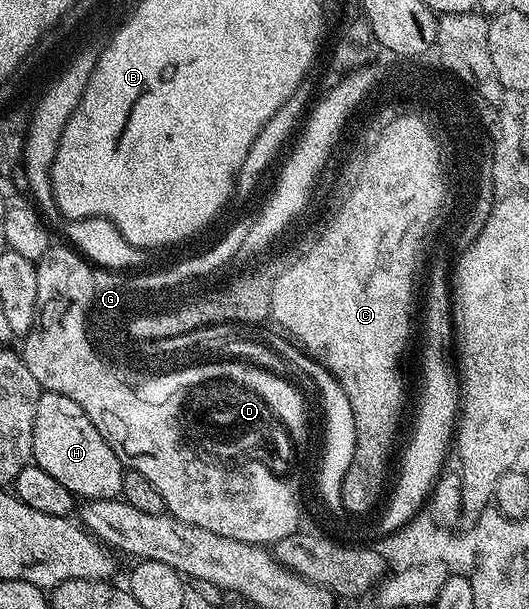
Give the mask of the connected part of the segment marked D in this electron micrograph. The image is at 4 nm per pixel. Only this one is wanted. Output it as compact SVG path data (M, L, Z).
M51 245L50 251L36 263L38 319L25 335L23 342L26 343L20 346L28 372L36 376L43 391L51 390L68 396L68 400L76 400L112 452L116 452L123 467L145 476L156 492L164 496L165 513L184 524L208 528L208 532L228 536L228 540L267 548L284 540L284 536L299 533L298 517L301 514L303 517L304 506L302 502L294 504L297 498L293 497L291 479L299 471L298 458L290 451L290 442L304 438L308 406L298 406L298 398L294 398L290 386L282 386L282 382L274 382L274 378L266 378L266 374L242 370L242 366L212 366L202 371L174 374L171 378L158 378L158 382L146 382L144 396L130 390L130 386L122 386L110 370L102 370L102 362L94 359L90 346L86 346L86 338L82 338L82 306L86 306L86 298L90 298L90 274L86 274L86 259L69 245L61 245Z

